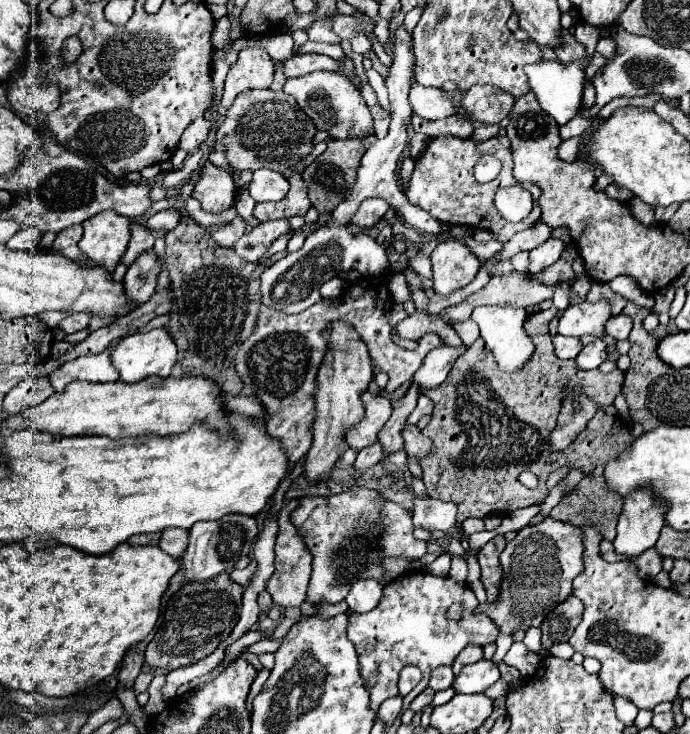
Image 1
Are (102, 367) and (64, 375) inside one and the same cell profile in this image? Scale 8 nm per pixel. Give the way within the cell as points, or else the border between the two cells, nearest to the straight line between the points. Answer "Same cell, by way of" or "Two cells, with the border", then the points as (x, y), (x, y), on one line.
Same cell, by way of (83, 364)

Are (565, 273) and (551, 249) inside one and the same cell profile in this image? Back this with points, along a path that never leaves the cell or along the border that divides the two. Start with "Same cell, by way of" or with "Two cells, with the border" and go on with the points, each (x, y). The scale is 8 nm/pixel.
Two cells, with the border (532, 276), (538, 272), (543, 272), (546, 268), (552, 266), (554, 262), (557, 262), (566, 247)

